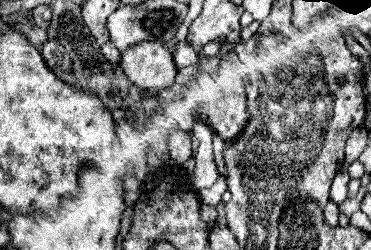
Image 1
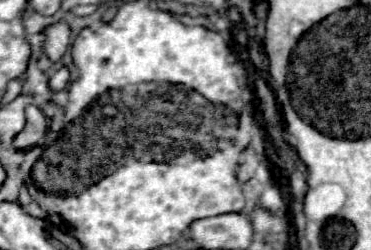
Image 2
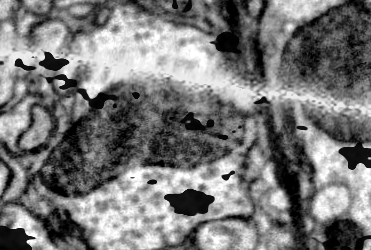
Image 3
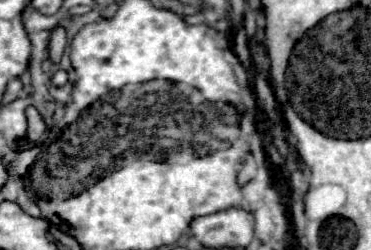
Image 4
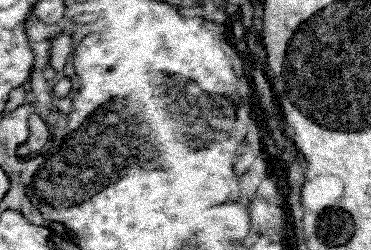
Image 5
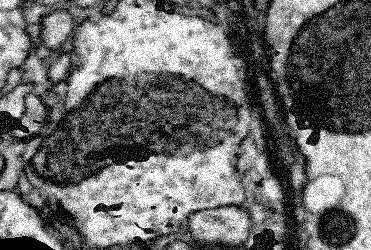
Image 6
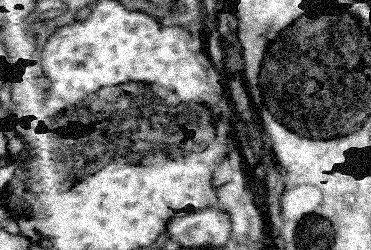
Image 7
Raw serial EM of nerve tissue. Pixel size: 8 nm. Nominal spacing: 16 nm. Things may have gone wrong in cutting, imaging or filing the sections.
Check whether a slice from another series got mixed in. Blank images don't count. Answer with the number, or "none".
1

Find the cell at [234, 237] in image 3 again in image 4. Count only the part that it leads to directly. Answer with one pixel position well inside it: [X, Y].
[233, 228]

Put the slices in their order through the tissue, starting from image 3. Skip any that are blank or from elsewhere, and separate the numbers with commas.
3, 6, 2, 5, 4, 7

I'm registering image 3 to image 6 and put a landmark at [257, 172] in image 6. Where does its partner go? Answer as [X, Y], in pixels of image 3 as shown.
[265, 182]

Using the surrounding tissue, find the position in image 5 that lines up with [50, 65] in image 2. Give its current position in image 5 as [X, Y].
[53, 74]

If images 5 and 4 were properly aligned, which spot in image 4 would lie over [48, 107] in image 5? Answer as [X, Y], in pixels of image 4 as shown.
[45, 98]

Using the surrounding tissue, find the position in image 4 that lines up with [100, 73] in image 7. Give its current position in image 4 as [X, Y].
[126, 70]

